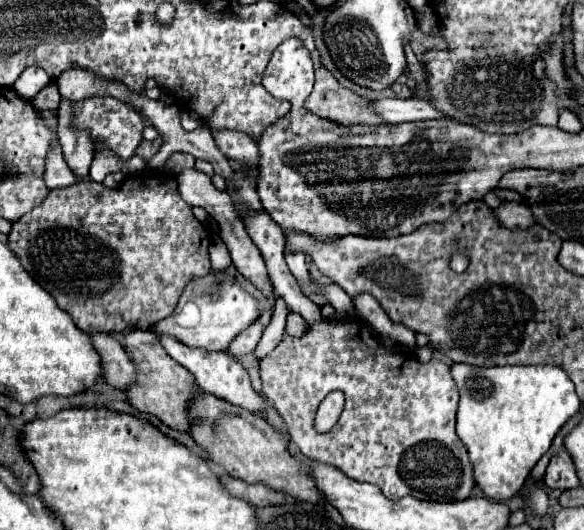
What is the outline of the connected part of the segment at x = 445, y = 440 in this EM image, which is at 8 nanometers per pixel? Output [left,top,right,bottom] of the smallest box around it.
[260,320,474,502]

